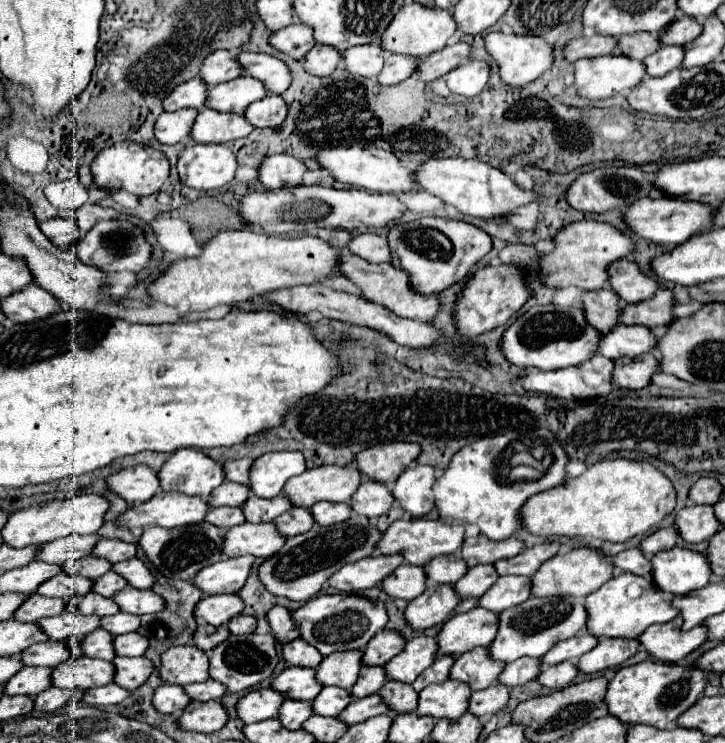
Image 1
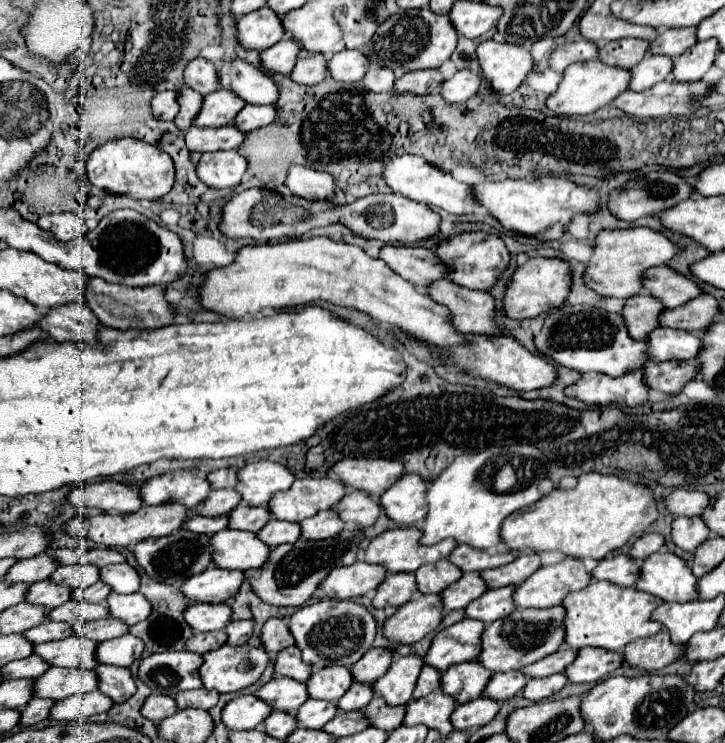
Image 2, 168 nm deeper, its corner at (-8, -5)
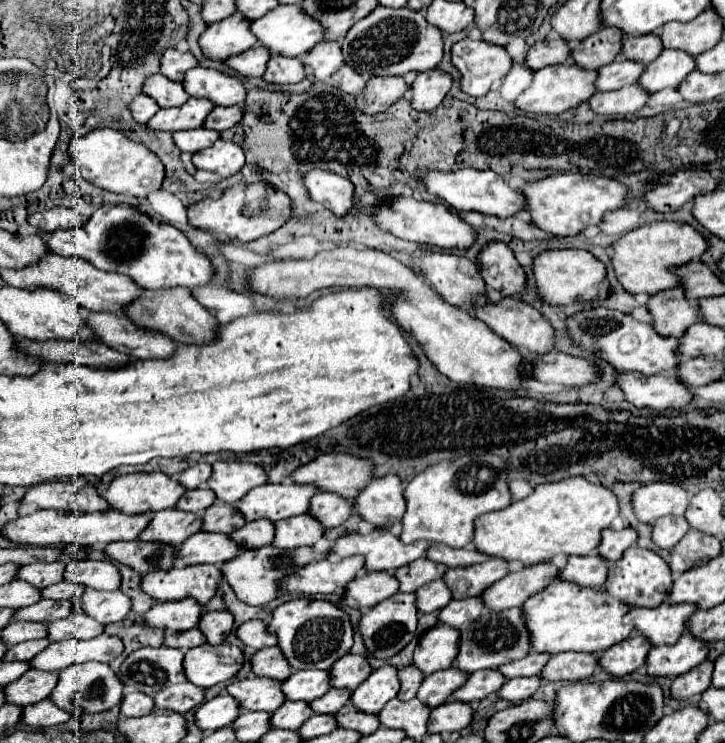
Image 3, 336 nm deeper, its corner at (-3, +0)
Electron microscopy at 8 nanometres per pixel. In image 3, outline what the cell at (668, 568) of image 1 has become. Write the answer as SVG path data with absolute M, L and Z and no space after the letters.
M629 547L611 569L609 569L609 579L607 579L607 591L629 603L631 607L659 607L661 603L667 601L669 591L671 591L671 569L667 567L667 561L659 557L653 551L641 549L641 547Z

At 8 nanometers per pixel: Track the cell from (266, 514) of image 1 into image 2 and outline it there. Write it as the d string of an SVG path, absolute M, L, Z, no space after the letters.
M240 502L230 514L228 514L228 528L234 530L248 530L248 532L260 532L264 524L270 520L270 512L262 506L250 506Z

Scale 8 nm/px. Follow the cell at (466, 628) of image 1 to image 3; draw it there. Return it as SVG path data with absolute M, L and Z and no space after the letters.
M437 623L421 637L413 657L415 665L425 675L451 667L455 663L455 639L459 639L459 631L455 631L455 627Z

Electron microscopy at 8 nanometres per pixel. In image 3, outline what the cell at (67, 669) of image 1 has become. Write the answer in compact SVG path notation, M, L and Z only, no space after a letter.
M29 669L15 683L9 683L5 687L7 703L15 703L23 707L31 703L39 703L51 695L51 691L55 689L55 683L57 683L57 673Z

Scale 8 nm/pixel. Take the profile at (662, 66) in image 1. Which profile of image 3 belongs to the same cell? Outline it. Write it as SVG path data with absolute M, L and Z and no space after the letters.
M619 55L619 59L599 69L599 77L595 83L597 91L613 91L613 89L637 83L639 75L643 75L643 67L647 65L631 63L629 59L623 59L623 55Z

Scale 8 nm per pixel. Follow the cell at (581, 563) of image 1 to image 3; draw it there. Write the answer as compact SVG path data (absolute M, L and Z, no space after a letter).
M537 563L531 567L525 567L519 573L505 575L493 587L487 587L481 597L483 603L493 611L505 611L511 607L523 607L523 599L529 599L535 595L535 591L543 591L547 583L553 583L559 579L559 567L553 563Z

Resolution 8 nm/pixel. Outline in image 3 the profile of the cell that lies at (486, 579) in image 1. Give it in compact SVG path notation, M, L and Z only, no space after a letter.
M437 579L419 587L415 595L417 595L417 607L421 613L439 611L451 601L451 589L447 587L447 583L443 583L443 579Z

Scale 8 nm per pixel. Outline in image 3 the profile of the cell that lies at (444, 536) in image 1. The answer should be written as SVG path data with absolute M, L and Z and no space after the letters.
M373 529L367 535L349 533L337 541L333 541L333 555L351 557L365 555L367 571L389 571L393 573L397 567L403 567L427 553L431 543L417 541L405 545L397 535L387 529Z

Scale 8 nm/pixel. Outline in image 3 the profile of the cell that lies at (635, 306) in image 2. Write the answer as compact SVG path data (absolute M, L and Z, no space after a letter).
M681 287L651 295L647 301L647 309L653 317L653 329L659 335L681 337L683 331L699 319L697 307L693 307L685 299Z

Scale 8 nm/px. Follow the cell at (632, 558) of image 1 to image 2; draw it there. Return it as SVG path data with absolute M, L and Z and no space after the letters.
M618 554L612 560L600 560L592 570L594 580L608 580L618 586L634 586L638 580L638 564L628 560L626 554Z

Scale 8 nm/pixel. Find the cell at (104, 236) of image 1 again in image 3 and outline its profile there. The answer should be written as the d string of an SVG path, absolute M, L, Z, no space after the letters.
M103 205L83 227L53 233L39 231L39 235L47 239L47 247L51 247L53 253L87 259L93 267L127 275L129 279L135 279L139 287L147 289L203 287L213 273L209 259L199 255L179 229L157 219L153 221L149 215L127 205Z

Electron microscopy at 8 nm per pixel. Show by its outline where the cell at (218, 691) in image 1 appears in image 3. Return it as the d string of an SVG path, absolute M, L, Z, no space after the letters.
M181 683L181 685L171 685L163 687L155 695L155 707L159 709L169 709L177 713L187 713L189 709L201 705L205 699L205 689L195 687L193 683Z

